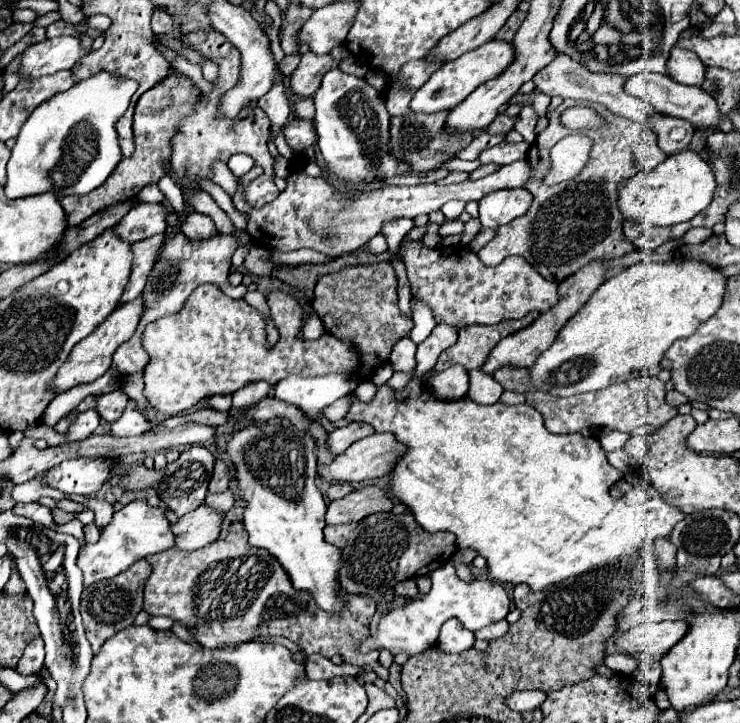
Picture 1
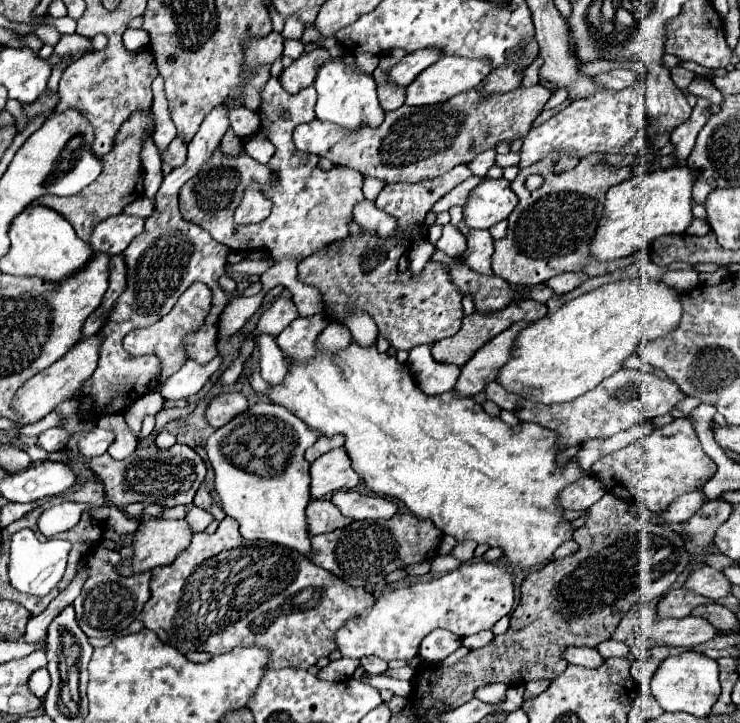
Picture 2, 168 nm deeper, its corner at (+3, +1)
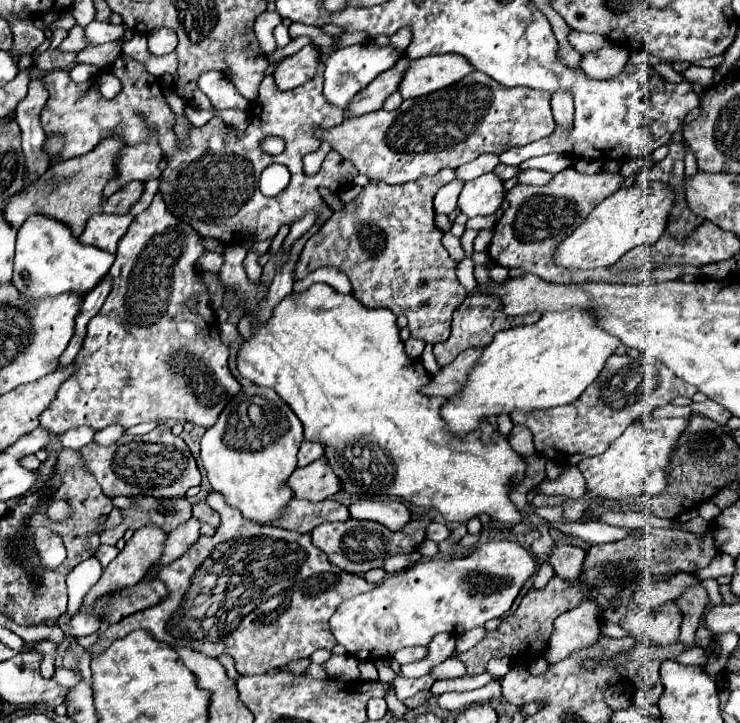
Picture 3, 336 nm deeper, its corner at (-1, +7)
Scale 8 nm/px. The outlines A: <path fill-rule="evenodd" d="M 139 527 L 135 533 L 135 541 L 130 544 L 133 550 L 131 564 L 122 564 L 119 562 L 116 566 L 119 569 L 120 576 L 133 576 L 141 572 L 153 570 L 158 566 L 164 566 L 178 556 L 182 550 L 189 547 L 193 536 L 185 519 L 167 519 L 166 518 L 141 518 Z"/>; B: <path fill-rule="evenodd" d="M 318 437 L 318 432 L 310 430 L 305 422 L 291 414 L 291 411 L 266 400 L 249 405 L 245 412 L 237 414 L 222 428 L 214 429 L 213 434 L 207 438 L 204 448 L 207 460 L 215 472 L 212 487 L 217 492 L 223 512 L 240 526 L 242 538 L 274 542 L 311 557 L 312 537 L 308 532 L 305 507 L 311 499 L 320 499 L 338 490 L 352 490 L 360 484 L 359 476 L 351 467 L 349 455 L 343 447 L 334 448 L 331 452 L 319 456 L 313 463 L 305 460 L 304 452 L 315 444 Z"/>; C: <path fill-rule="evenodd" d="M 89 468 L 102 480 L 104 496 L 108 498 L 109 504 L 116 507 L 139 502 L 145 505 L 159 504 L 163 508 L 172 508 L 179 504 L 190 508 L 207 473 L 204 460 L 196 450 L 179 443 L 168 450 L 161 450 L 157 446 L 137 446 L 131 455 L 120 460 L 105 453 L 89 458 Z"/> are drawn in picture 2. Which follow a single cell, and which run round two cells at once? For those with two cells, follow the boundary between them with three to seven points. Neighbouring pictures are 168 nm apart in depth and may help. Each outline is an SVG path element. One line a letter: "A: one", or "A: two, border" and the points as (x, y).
A: one
B: two, border (310, 463), (308, 468), (308, 492), (311, 498)
C: one

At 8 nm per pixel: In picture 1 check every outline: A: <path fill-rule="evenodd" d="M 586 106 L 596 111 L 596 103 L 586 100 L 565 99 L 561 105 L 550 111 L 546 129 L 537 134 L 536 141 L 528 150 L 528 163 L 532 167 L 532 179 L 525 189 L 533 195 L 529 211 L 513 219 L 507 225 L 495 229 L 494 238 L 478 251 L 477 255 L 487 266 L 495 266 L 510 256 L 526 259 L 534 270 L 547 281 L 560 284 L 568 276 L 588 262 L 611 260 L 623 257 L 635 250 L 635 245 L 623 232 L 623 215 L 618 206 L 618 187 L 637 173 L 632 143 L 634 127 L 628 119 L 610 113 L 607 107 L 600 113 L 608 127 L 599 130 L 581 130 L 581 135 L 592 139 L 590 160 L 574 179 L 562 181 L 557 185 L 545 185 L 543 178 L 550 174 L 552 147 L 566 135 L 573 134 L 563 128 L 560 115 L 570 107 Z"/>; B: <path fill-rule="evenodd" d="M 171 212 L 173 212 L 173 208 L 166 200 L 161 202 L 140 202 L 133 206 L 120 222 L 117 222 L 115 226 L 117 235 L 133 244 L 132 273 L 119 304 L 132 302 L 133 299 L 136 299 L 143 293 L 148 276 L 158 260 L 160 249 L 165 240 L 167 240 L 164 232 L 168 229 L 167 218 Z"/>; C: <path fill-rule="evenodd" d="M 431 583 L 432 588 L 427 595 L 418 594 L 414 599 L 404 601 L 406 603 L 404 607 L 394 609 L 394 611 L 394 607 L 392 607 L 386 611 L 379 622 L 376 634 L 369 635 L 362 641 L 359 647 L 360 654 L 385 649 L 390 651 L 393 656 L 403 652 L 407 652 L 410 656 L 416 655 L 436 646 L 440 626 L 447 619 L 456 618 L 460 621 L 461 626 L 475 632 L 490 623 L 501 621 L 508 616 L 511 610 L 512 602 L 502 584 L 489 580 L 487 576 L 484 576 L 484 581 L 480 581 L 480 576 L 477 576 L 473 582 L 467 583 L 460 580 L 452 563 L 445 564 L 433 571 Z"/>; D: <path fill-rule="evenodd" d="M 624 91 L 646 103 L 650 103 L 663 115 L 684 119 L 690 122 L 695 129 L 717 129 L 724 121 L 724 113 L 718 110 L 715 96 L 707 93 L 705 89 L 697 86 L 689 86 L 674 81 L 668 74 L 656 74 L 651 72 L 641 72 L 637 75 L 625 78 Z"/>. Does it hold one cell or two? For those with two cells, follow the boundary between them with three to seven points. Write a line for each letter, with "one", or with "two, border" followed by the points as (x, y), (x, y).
A: one
B: two, border (163, 233), (142, 238), (133, 244)
C: one
D: one

